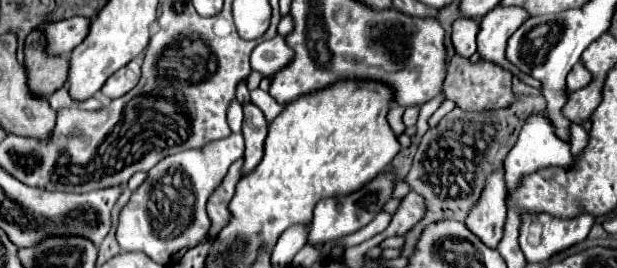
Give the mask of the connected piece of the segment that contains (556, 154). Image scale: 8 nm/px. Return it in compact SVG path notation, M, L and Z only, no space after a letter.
M534 114L532 118L526 120L520 138L516 142L516 146L510 150L504 168L506 168L506 182L508 182L508 196L512 190L516 190L516 186L520 186L520 180L528 174L534 174L540 168L548 168L548 166L558 166L558 168L572 168L574 166L574 158L570 154L570 146L566 142L562 142L560 138L554 136L554 128L548 122L548 118L544 114Z

